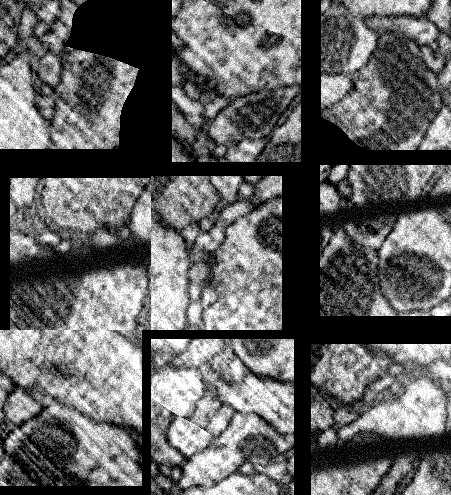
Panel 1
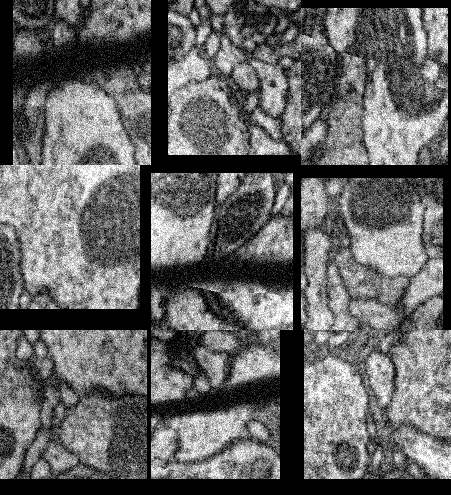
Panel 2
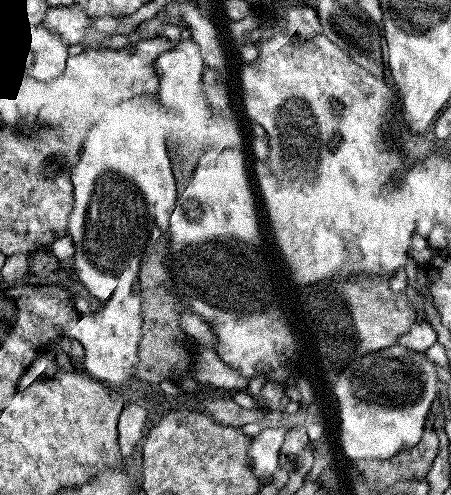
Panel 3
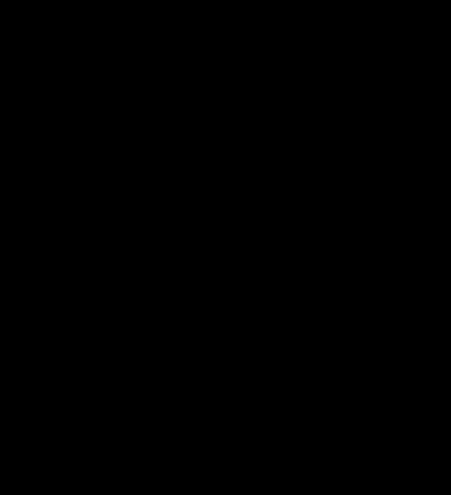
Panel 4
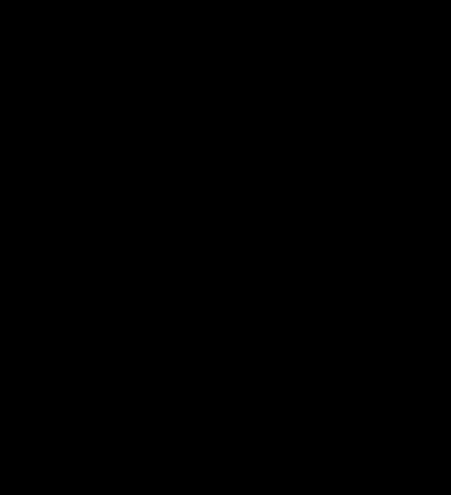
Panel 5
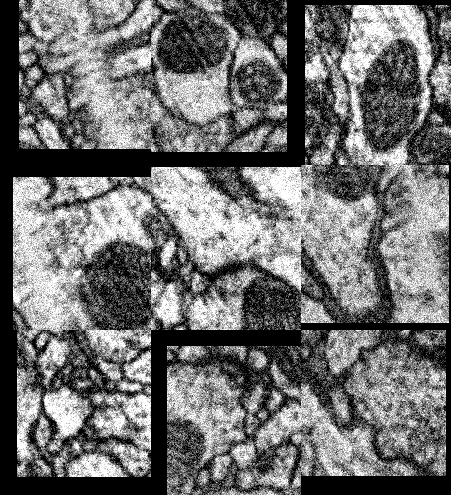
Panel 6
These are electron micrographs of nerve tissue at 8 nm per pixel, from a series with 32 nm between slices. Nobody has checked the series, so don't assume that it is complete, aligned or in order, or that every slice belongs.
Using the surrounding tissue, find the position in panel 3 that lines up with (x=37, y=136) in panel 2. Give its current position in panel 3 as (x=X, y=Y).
(x=175, y=158)

